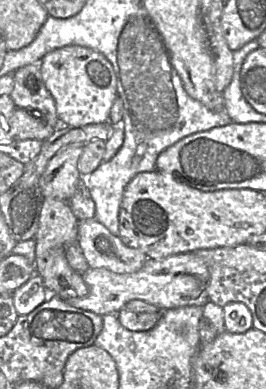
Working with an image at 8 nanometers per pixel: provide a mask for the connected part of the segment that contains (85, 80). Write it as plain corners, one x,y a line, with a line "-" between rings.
68,45
47,53
40,62
43,81
53,96
60,124
81,127
109,120
111,107
118,96
116,75
111,62
100,52
79,45

